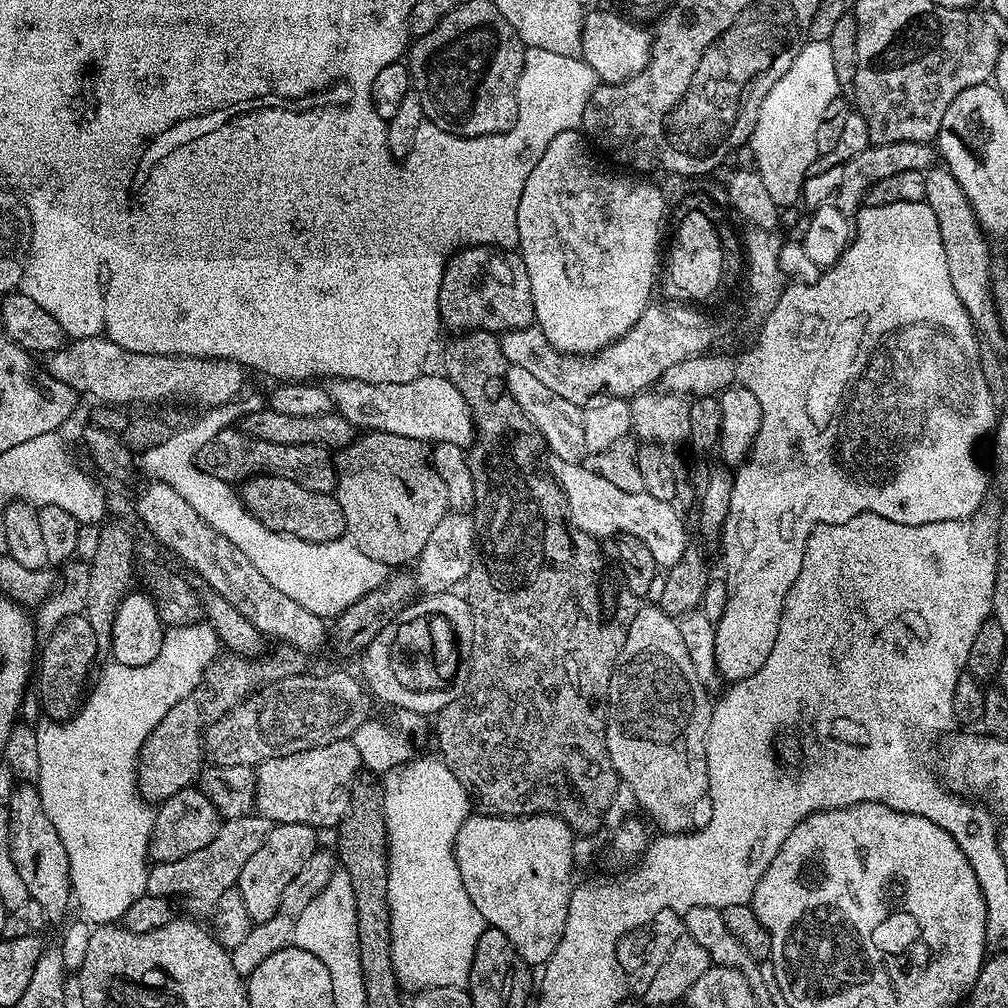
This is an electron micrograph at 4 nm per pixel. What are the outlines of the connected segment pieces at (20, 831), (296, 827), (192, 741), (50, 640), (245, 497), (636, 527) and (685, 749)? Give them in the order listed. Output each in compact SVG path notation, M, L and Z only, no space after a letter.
M20 782L6 801L9 812L8 852L17 868L23 885L29 891L29 899L38 902L44 908L45 917L60 916L67 910L73 899L70 874L70 862L62 838L54 830L54 822L46 815L42 806L39 787L32 782Z
M276 824L270 830L266 842L258 846L258 851L251 858L246 858L246 866L242 866L242 874L236 879L236 887L246 902L246 910L250 913L253 924L261 924L274 914L278 914L282 893L294 877L302 871L302 866L318 851L316 844L317 829L308 824Z
M276 646L269 656L266 655L260 654L253 658L240 656L232 651L225 651L223 654L217 655L212 664L201 674L200 685L186 698L182 698L182 702L178 702L178 706L170 709L166 718L162 718L162 722L158 722L158 726L154 726L154 730L148 734L146 742L142 746L140 762L136 765L136 782L140 786L140 795L145 800L159 802L178 794L178 790L193 787L197 783L206 764L204 732L214 722L218 722L218 718L222 718L225 712L232 712L244 699L264 687L265 684L271 684L272 681L281 680L287 676L305 675L304 660L306 660L306 656L299 649Z
M87 615L67 616L61 624L53 627L52 633L46 637L39 649L38 675L34 680L35 687L36 684L40 687L40 704L46 715L61 722L67 722L76 715L89 683L88 675L92 672L92 663L101 652L98 638L94 638L94 626L90 626Z
M249 476L239 485L238 495L248 513L254 514L254 518L258 518L268 529L275 532L311 544L334 542L346 533L346 517L343 516L335 495L306 490L306 486L298 486L298 482L290 482L290 478Z
M555 458L549 459L549 461L549 464L546 464L547 471L556 481L556 485L564 491L566 506L568 507L568 519L573 528L597 538L617 536L620 532L622 534L634 534L634 538L642 538L642 542L646 542L650 554L654 557L657 569L660 570L673 568L678 562L678 558L682 558L684 551L690 547L688 532L684 529L685 517L677 512L672 502L662 498L654 498L645 491L638 494L626 494L626 490L618 490L618 486L606 482L606 478L594 474L594 470L590 470L587 463L566 462Z
M642 606L630 622L630 634L626 634L626 642L618 654L618 662L614 674L610 678L610 690L608 691L608 725L606 726L606 746L610 750L610 762L614 766L617 777L634 790L634 798L637 805L648 811L648 816L661 829L664 834L683 832L689 827L692 820L692 807L699 802L708 790L708 763L706 762L706 734L712 717L713 701L708 700L709 689L705 688L698 674L694 674L694 666L690 666L690 653L686 650L686 642L682 642L682 630L677 617L667 616L658 606Z

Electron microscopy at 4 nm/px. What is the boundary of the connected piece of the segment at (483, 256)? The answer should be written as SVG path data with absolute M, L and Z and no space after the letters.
M464 246L451 253L438 290L438 306L443 327L453 328L451 331L456 334L462 332L503 334L533 327L536 319L526 262L520 257L519 251L505 250L500 246Z

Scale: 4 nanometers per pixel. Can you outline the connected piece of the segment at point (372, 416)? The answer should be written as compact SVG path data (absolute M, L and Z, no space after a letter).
M421 374L410 382L329 379L326 391L336 415L346 418L353 429L402 434L402 438L414 438L432 444L454 442L454 446L471 449L476 439L476 427L470 406L466 406L466 398L462 398L458 386L454 386L447 376L428 375Z

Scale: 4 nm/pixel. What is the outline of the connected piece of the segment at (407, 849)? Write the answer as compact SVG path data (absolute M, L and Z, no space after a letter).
M411 758L402 765L394 766L382 776L384 790L384 817L386 818L386 830L388 831L388 881L386 882L386 898L390 898L390 954L394 962L394 974L396 981L405 993L415 994L423 992L425 988L463 988L468 986L468 966L472 954L472 944L464 944L464 912L473 911L472 899L462 882L462 874L456 865L456 839L462 822L470 814L468 800L469 789L445 766L439 758L433 760L418 760Z

